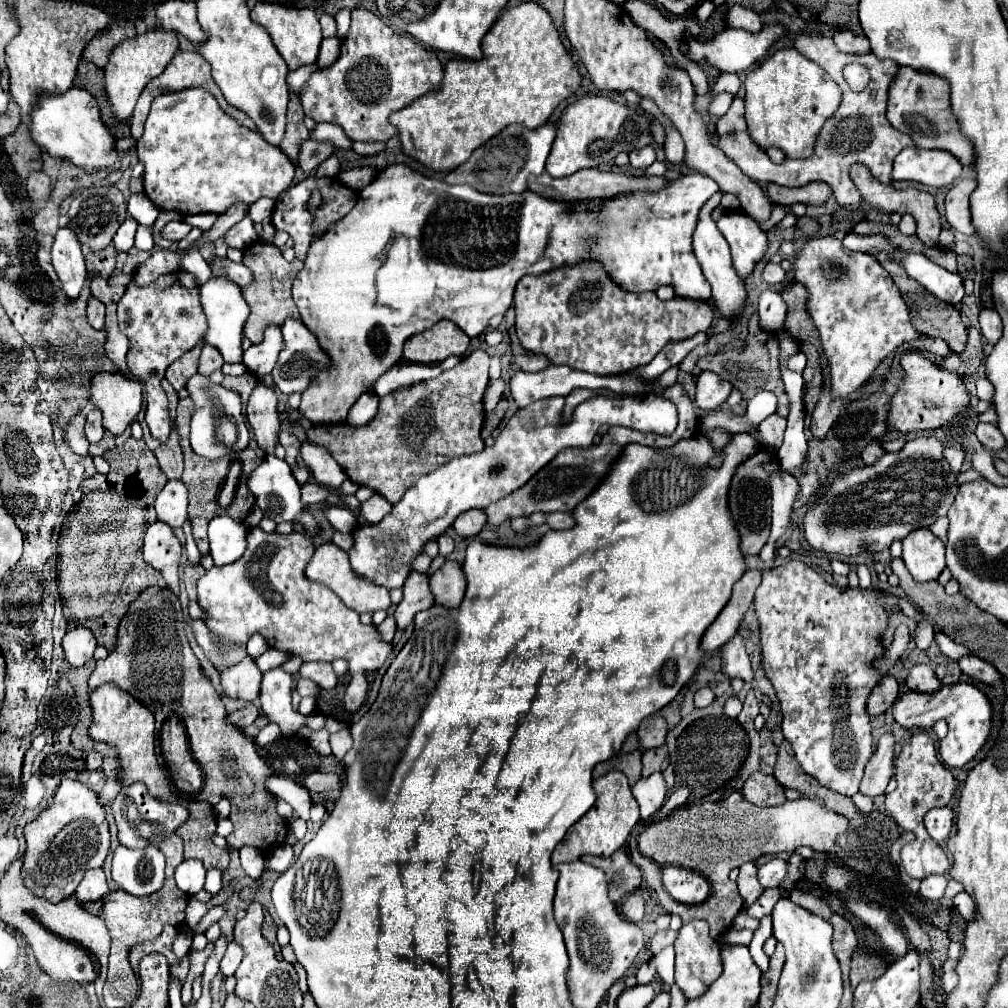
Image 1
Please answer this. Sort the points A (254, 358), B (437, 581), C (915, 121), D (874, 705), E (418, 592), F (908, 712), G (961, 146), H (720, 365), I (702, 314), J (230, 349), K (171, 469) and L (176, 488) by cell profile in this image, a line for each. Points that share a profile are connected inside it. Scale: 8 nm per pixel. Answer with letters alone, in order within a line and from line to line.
A
B
C G
D
E
F
H
I
J
K
L

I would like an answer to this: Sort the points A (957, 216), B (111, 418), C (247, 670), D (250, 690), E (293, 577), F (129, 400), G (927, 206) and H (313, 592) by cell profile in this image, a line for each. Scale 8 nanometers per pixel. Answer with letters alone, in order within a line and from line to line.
A
B F
C D
E H
G

